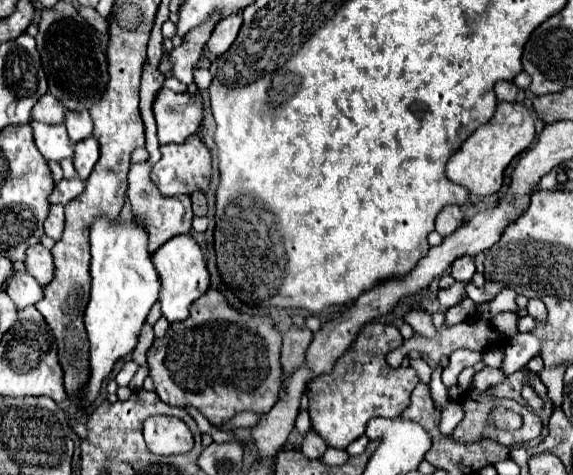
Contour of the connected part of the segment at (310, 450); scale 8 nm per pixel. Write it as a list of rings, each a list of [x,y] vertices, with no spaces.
[[[314,429],[308,431],[308,435],[304,437],[302,441],[302,453],[308,457],[308,459],[320,459],[326,451],[326,443],[320,439],[320,435],[314,433]]]

